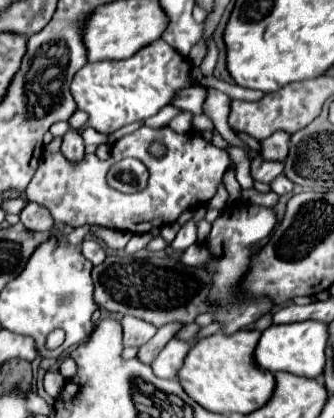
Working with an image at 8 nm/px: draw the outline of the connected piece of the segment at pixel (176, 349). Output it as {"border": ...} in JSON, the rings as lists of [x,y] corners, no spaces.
{"border":[[[171,339],[165,345],[165,349],[157,355],[157,359],[153,361],[153,365],[151,365],[153,373],[161,379],[177,379],[177,373],[183,367],[189,349],[191,349],[189,343],[185,343],[181,339]]]}

